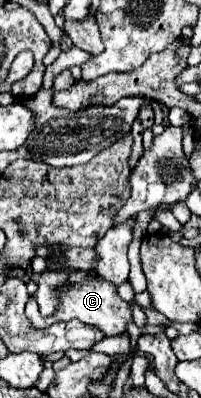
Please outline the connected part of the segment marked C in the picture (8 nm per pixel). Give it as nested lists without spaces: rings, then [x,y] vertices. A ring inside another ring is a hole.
[[[57,268],[57,270],[69,272],[67,282],[53,288],[53,292],[57,296],[57,302],[59,302],[57,312],[53,316],[42,317],[33,297],[30,297],[25,306],[25,314],[35,324],[35,328],[43,329],[57,322],[57,320],[77,318],[77,320],[81,320],[85,324],[97,326],[107,336],[117,336],[117,334],[125,332],[125,324],[131,320],[131,310],[129,310],[129,304],[119,298],[115,284],[107,282],[105,278],[101,278],[99,274],[89,272],[89,270],[75,270],[75,268]]]

